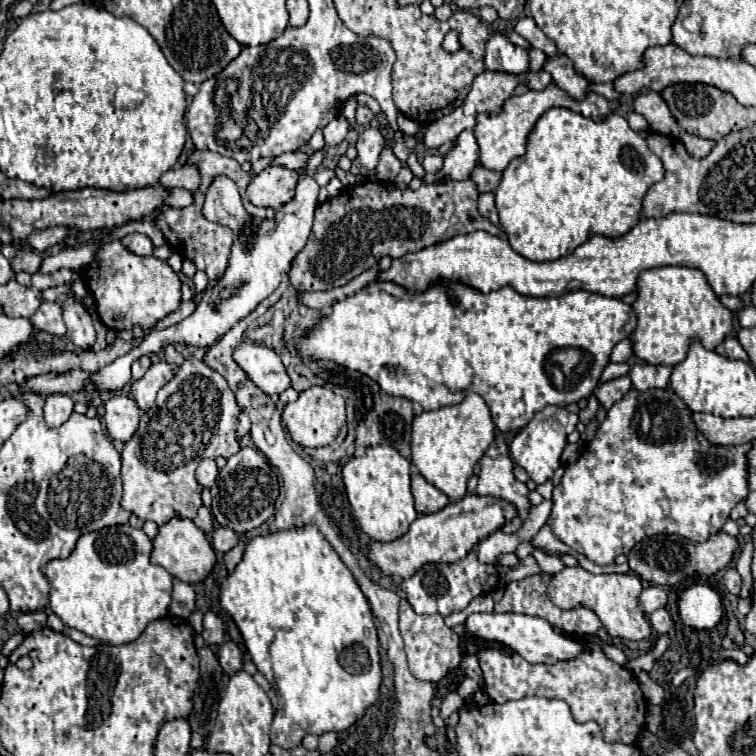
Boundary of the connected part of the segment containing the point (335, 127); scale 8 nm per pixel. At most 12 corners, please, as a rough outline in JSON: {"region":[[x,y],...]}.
{"region":[[335,118],[323,130],[325,146],[345,140],[347,120]]}

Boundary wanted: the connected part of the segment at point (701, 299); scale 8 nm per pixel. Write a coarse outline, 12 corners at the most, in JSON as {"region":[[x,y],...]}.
{"region":[[643,270],[633,354],[679,364],[687,342],[713,350],[729,334],[701,270]]}

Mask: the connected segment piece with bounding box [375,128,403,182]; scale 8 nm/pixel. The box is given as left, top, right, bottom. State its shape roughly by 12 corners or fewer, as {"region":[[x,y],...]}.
{"region":[[381,128],[385,148],[377,164],[377,178],[393,182],[403,168],[395,156],[389,132]]}

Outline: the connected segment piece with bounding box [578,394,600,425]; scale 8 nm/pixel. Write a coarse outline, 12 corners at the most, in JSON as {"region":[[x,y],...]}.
{"region":[[594,394],[578,414],[587,425],[595,417],[600,404]]}

